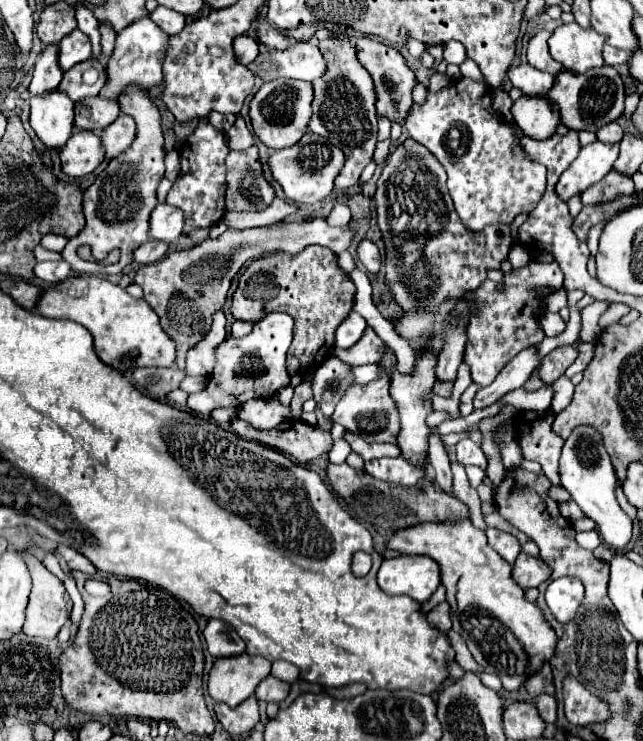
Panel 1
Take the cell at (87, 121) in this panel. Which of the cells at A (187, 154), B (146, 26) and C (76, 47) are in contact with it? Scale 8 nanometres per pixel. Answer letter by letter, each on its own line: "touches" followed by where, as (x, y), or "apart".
A: apart
B: touches (107, 98)
C: apart

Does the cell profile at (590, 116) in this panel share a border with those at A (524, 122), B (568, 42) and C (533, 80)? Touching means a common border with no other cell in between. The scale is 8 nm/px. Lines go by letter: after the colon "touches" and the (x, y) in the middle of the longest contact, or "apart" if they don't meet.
A: touches (556, 107)
B: touches (582, 72)
C: touches (552, 86)

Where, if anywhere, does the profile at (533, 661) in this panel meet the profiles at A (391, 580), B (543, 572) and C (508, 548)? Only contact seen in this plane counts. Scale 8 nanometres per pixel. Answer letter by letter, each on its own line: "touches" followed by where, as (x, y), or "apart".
A: touches (428, 557)
B: touches (514, 579)
C: touches (494, 550)

